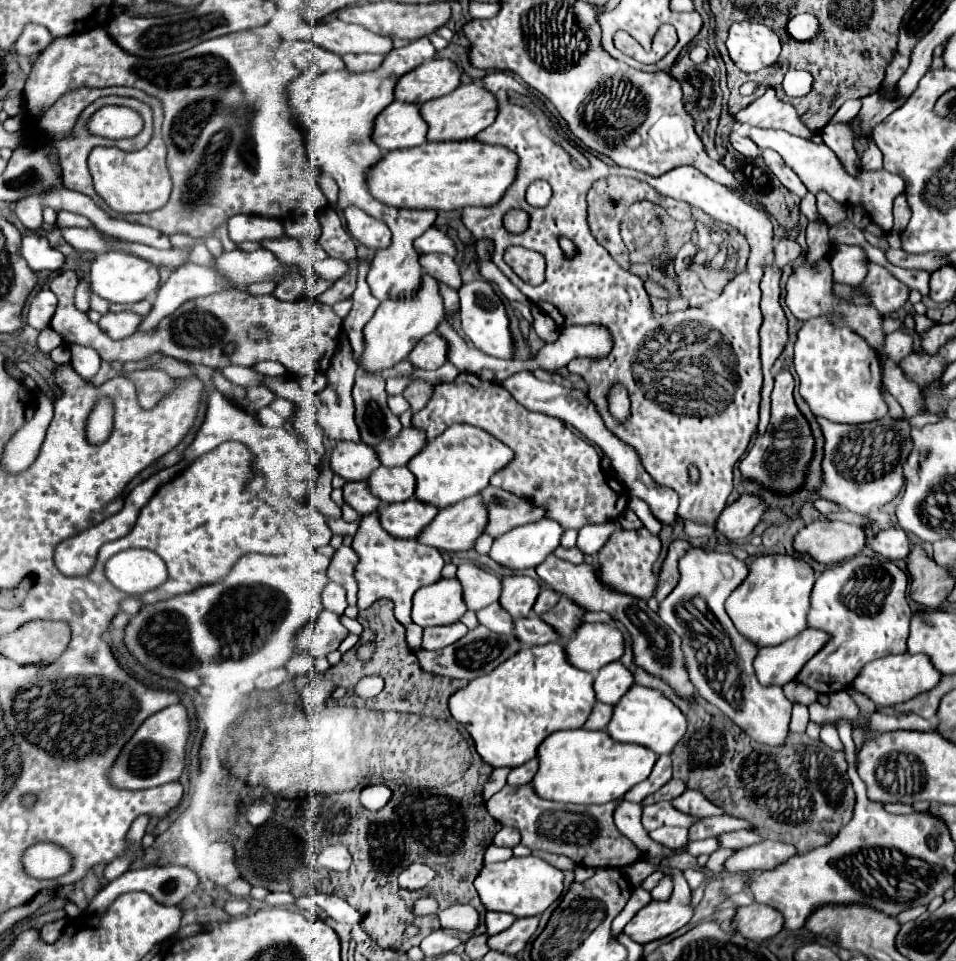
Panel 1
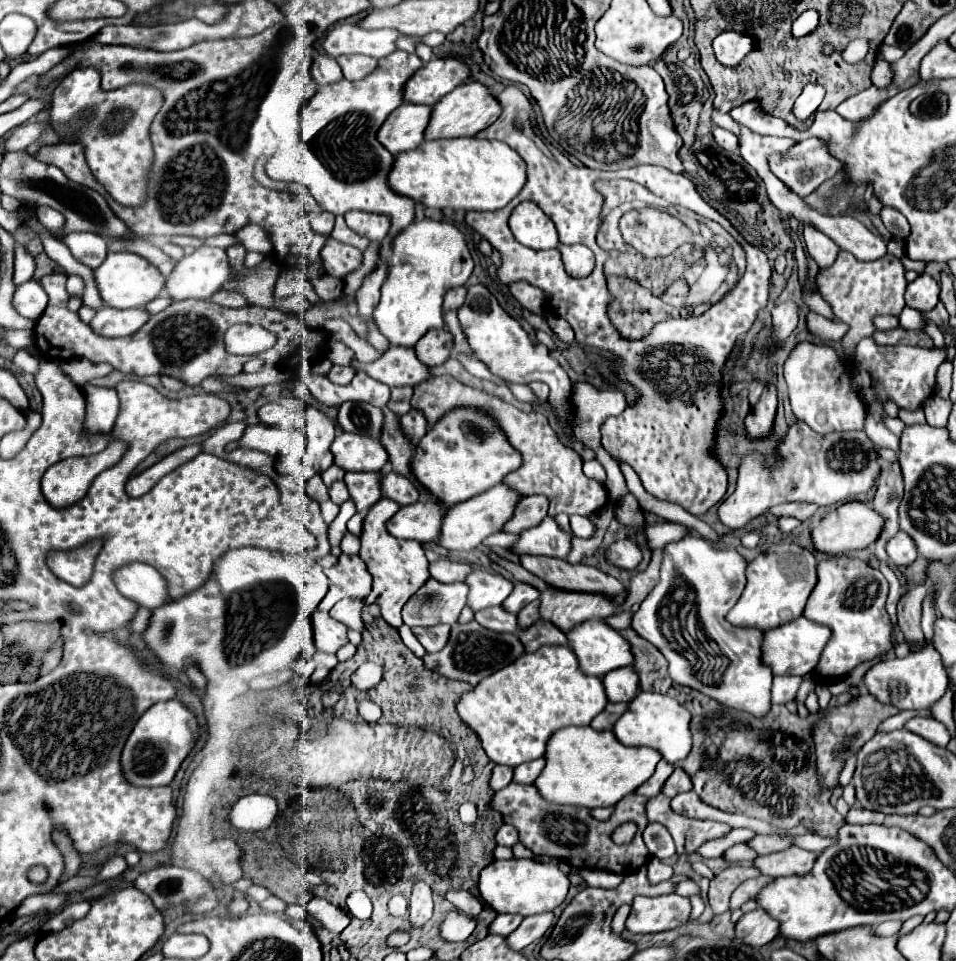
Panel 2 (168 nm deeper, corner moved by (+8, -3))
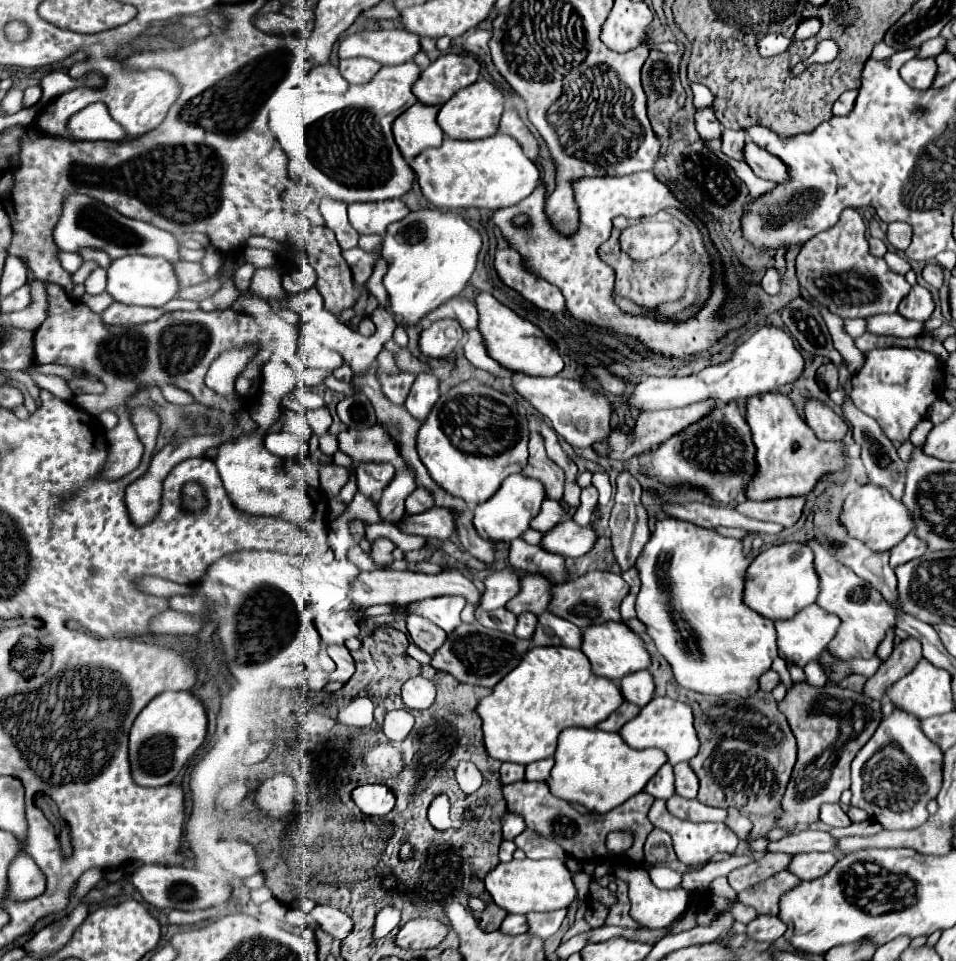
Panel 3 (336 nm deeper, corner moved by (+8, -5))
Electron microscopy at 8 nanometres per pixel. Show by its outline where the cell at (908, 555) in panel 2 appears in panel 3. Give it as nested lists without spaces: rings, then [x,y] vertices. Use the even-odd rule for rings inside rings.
[[[909,533],[897,547],[891,549],[891,557],[889,557],[889,565],[897,567],[903,565],[915,557],[921,557],[927,551],[927,543],[917,539],[915,533]]]

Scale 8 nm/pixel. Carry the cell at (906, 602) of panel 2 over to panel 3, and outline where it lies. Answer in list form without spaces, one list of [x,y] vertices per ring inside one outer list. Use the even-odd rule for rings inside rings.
[[[903,639],[899,645],[895,645],[891,657],[877,669],[873,677],[865,681],[863,695],[881,701],[885,697],[885,691],[897,683],[897,679],[905,677],[913,667],[921,661],[921,643],[917,639]]]

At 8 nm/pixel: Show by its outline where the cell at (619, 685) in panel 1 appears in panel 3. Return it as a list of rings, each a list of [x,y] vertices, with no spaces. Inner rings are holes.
[[[637,671],[621,679],[621,693],[629,703],[649,703],[655,693],[653,675],[649,671]]]

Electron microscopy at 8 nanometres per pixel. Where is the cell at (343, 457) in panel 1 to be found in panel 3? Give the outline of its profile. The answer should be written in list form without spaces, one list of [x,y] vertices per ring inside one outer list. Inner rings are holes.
[[[375,423],[367,429],[347,429],[339,433],[339,449],[347,453],[353,461],[389,461],[399,459],[397,443],[385,427]]]

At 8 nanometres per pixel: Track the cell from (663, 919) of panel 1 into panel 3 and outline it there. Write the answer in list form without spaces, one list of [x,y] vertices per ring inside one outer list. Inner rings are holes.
[[[617,867],[613,873],[629,883],[631,917],[641,927],[663,929],[689,905],[689,891],[657,889],[643,867]]]

